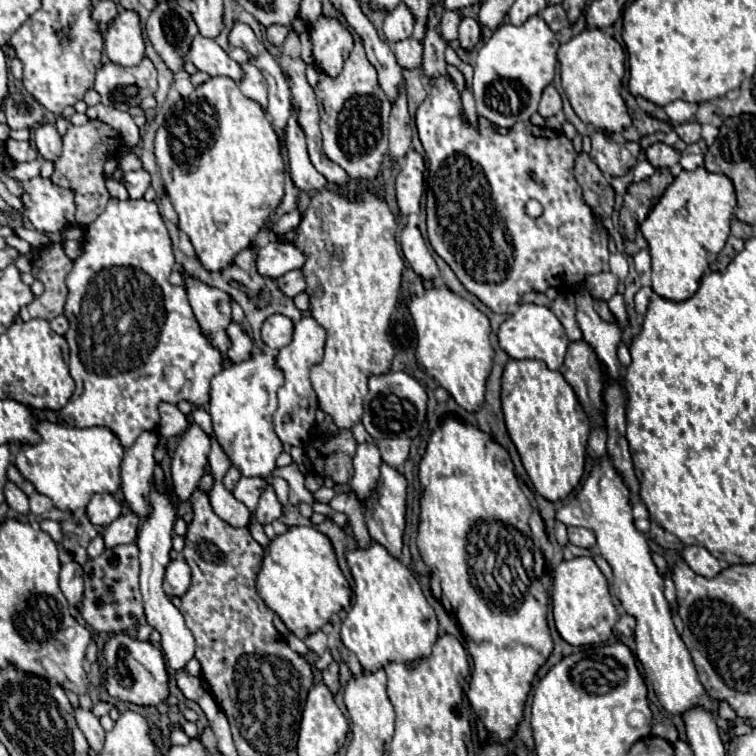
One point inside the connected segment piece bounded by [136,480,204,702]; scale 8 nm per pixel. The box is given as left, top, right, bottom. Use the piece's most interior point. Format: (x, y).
(155, 537)

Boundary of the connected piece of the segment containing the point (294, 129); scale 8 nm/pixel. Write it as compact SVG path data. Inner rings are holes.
M292 106L292 114L286 124L286 148L288 148L288 158L290 158L290 174L294 180L294 186L298 190L310 192L310 190L322 190L326 186L326 178L316 172L308 158L306 150L306 136L304 130L298 124L298 108Z

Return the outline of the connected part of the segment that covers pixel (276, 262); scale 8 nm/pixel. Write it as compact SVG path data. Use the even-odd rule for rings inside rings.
M270 242L258 250L256 268L260 276L278 280L290 270L298 270L304 264L304 254L292 242Z

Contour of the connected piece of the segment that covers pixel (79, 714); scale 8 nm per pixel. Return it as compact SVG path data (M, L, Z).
M80 706L74 708L74 718L78 722L78 728L84 732L90 748L94 752L100 752L102 746L104 746L104 728L100 726L100 720L90 712L90 710L84 710Z

